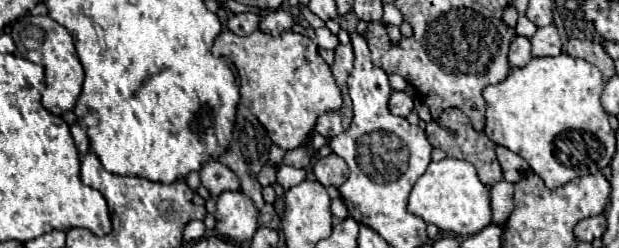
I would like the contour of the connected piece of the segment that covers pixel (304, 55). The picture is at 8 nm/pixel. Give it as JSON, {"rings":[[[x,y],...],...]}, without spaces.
{"rings":[[[223,30],[217,36],[213,50],[235,64],[241,86],[241,102],[247,104],[251,112],[255,104],[255,116],[265,126],[273,144],[283,150],[303,146],[311,138],[317,118],[341,108],[341,92],[335,84],[331,68],[319,56],[317,44],[305,34],[289,30],[275,38],[257,30],[241,38]]]}

